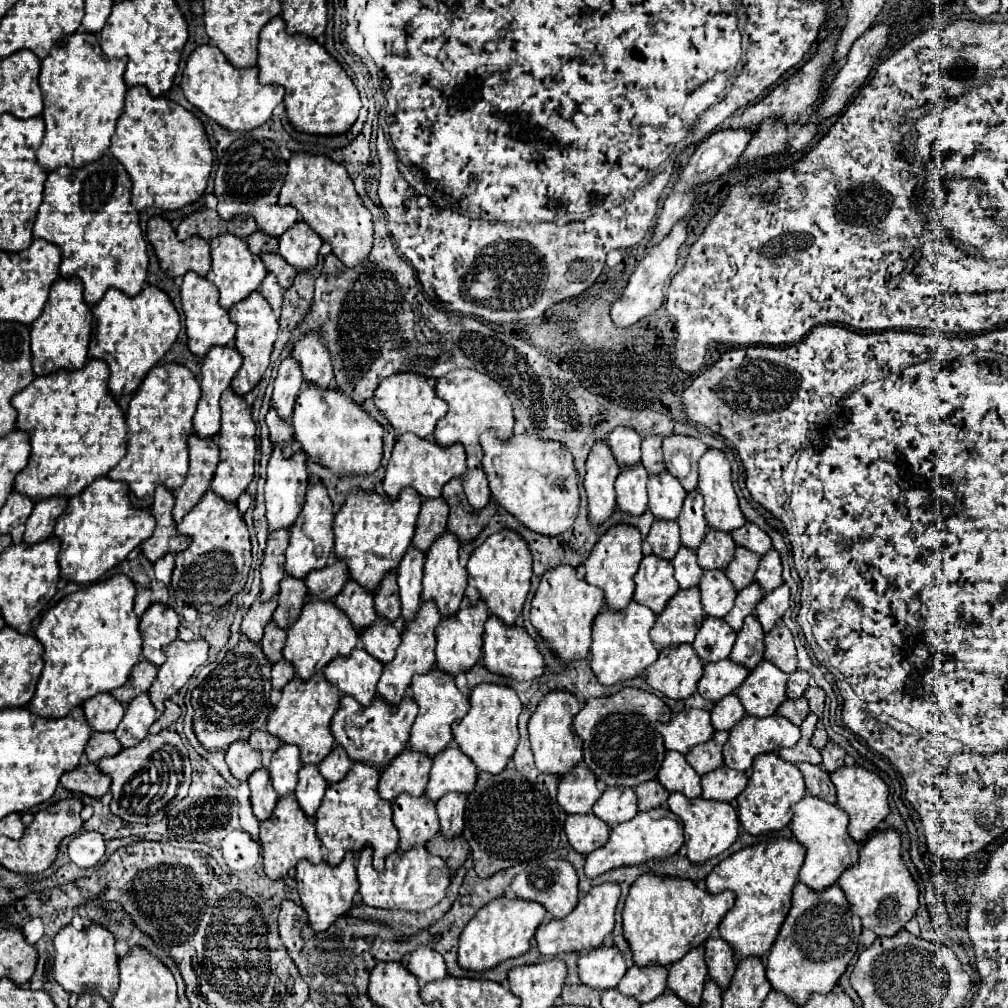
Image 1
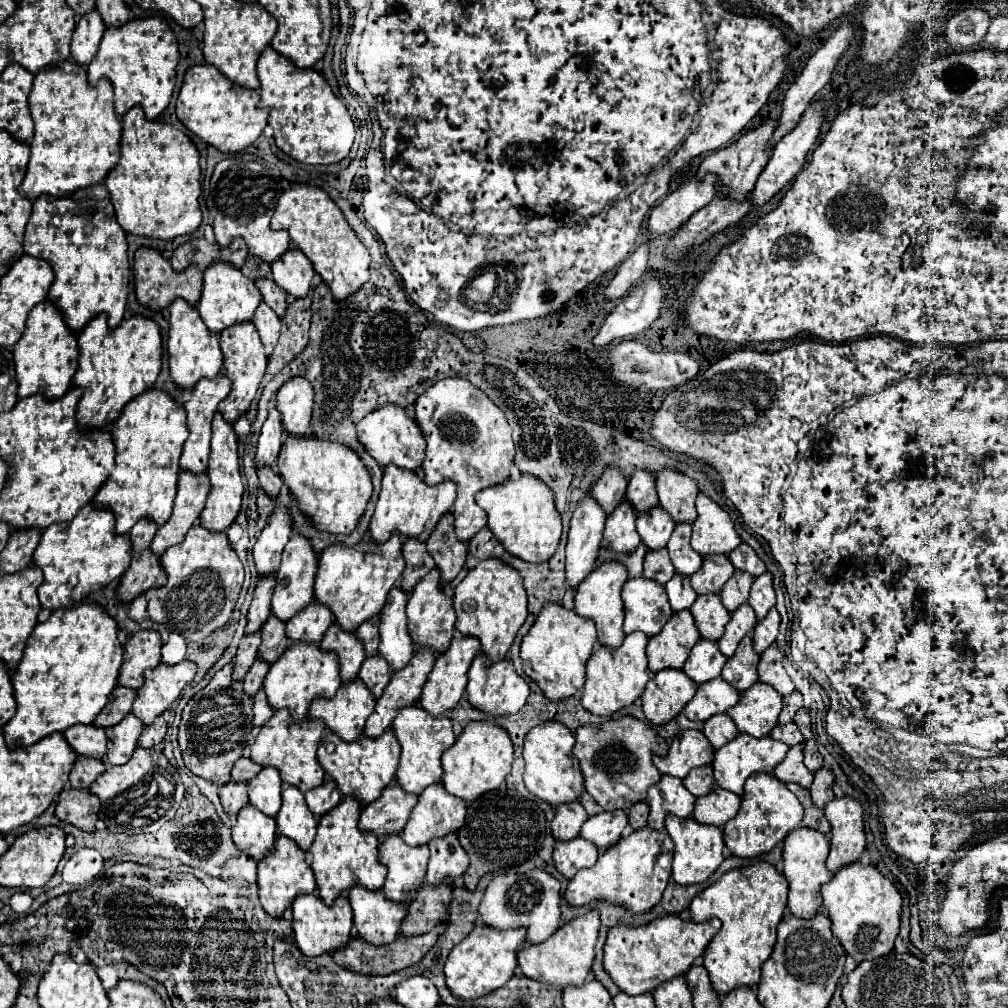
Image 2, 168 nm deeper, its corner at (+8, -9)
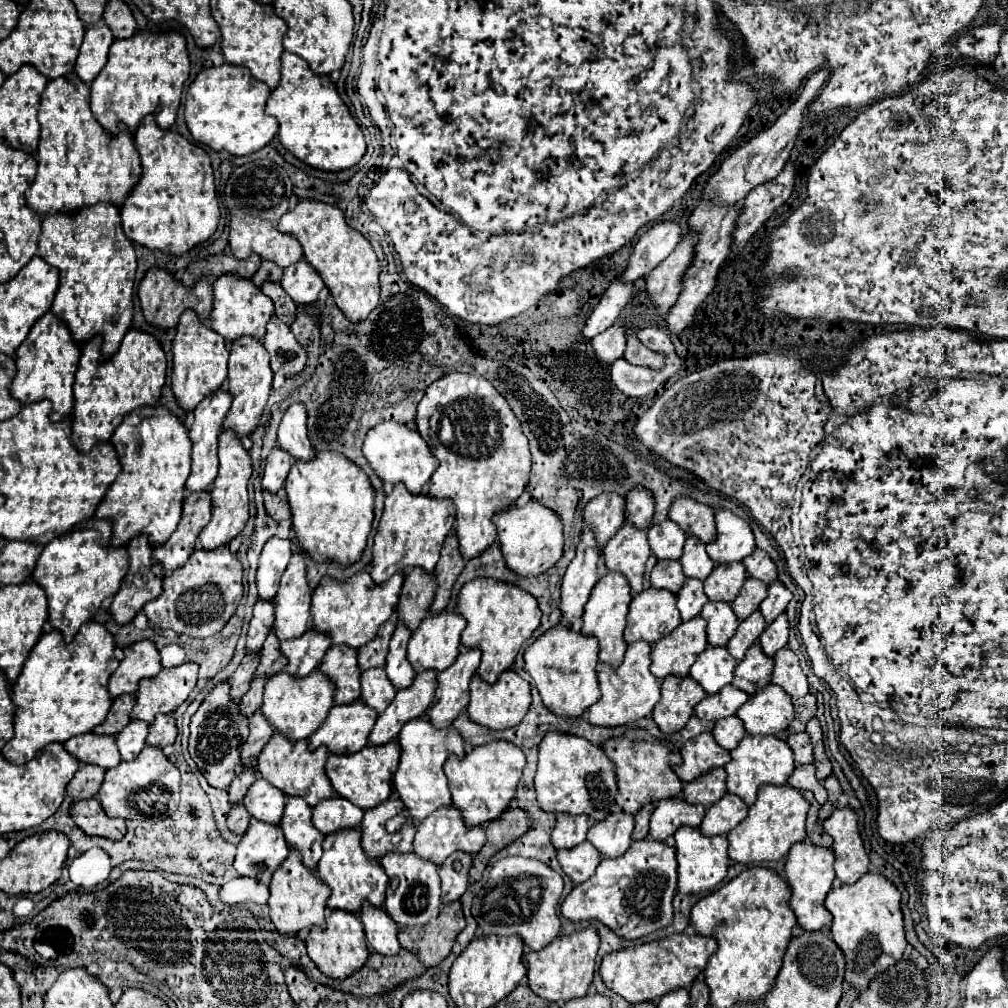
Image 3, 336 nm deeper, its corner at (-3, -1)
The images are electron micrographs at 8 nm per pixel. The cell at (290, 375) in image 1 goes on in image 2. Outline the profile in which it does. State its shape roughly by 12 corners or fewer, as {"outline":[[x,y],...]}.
{"outline":[[280,413],[270,415],[258,437],[254,465],[274,467],[282,449]]}

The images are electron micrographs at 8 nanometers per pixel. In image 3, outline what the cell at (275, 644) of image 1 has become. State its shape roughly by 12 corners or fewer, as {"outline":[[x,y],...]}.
{"outline":[[255,677],[241,697],[241,713],[251,717],[263,699],[267,679]]}

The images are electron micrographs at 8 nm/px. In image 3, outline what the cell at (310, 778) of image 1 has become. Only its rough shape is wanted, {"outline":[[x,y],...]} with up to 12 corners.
{"outline":[[287,797],[281,819],[287,843],[315,869],[323,833],[303,797]]}

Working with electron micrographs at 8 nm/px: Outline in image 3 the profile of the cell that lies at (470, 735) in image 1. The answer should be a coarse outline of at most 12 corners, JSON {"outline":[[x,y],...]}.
{"outline":[[501,739],[451,755],[455,807],[467,825],[507,809],[523,749]]}

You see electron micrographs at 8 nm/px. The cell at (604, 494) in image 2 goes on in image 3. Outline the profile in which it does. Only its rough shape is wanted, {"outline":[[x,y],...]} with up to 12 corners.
{"outline":[[601,493],[585,507],[603,547],[625,521],[625,497]]}

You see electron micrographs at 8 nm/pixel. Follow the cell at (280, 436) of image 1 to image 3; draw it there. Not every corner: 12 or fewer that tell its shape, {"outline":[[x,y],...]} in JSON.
{"outline":[[263,493],[267,513],[283,521],[291,517],[287,493]]}

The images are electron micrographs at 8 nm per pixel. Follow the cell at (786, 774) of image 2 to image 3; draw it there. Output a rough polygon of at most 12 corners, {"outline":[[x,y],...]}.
{"outline":[[797,765],[789,785],[813,791],[823,805],[827,791],[815,777],[815,765]]}

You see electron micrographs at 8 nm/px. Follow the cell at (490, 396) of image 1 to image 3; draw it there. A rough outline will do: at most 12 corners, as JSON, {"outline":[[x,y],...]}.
{"outline":[[481,375],[431,383],[415,423],[439,459],[429,493],[455,501],[459,549],[497,537],[529,441]]}

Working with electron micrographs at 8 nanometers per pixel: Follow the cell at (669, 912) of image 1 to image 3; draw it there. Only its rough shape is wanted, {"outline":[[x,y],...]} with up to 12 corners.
{"outline":[[673,933],[607,953],[601,977],[629,1003],[691,983],[715,935]]}

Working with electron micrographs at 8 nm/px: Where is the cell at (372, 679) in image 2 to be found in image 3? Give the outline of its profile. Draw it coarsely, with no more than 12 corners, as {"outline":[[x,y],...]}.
{"outline":[[385,667],[361,673],[361,699],[377,709],[393,701],[397,689]]}

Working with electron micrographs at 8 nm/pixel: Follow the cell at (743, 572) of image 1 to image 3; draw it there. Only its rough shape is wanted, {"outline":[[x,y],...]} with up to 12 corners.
{"outline":[[747,577],[731,603],[743,621],[767,597],[767,585]]}

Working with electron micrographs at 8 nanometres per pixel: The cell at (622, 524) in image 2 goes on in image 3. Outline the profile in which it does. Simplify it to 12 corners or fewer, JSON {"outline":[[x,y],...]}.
{"outline":[[627,521],[603,549],[607,569],[643,589],[651,555],[645,531]]}

